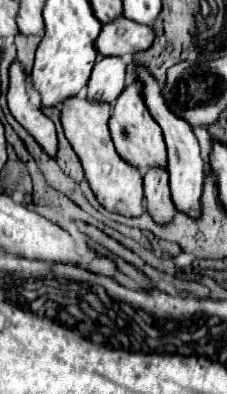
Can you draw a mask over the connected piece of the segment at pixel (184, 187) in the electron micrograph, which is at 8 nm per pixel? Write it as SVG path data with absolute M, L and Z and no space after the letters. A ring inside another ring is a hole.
M138 67L138 79L142 79L142 83L144 83L146 107L152 113L152 117L156 119L156 123L162 127L162 133L164 133L164 141L166 141L166 149L168 149L168 171L170 171L172 201L180 211L186 211L188 215L196 217L198 209L200 209L200 193L202 193L204 165L206 163L200 155L200 147L198 147L198 141L194 137L194 131L186 121L182 121L172 111L168 111L168 107L162 99L162 93L160 93L160 85L156 85L156 79L144 67Z

